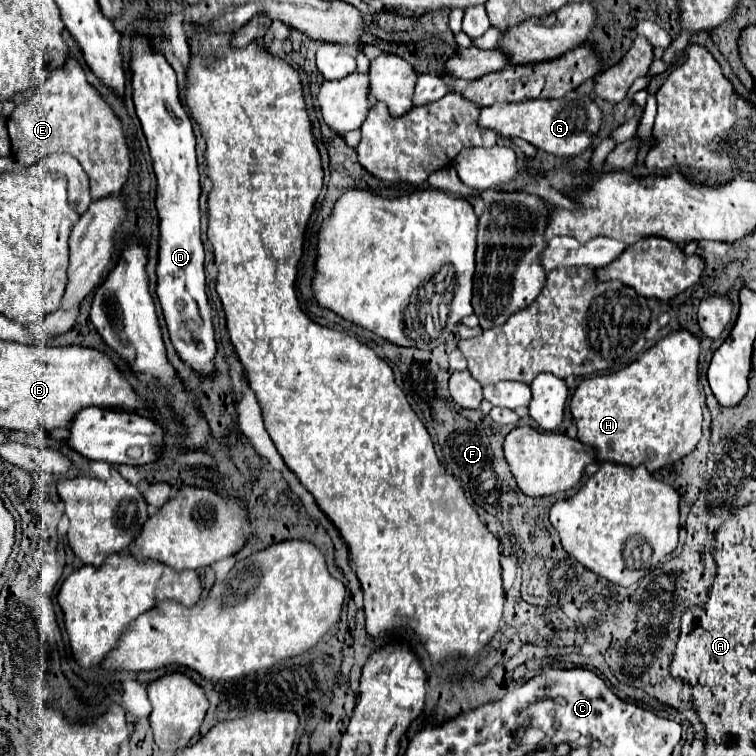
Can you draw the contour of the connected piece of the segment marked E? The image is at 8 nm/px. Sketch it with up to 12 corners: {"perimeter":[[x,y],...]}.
{"perimeter":[[74,56],[8,118],[12,156],[68,152],[92,198],[130,170],[122,122]]}

